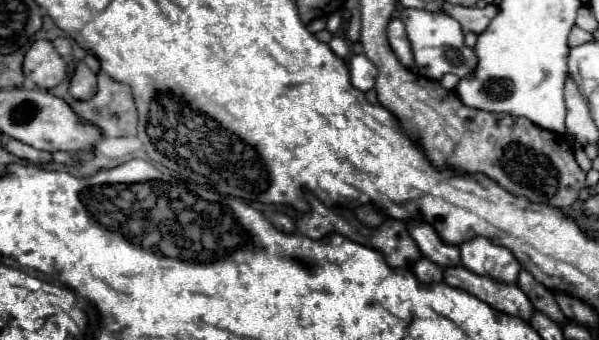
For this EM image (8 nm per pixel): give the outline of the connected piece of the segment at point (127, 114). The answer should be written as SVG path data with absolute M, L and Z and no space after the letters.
M97 73L97 93L89 101L69 101L71 109L77 113L81 121L89 121L97 125L103 137L123 137L123 135L137 135L137 109L133 103L133 95L129 85L113 81L107 73Z

